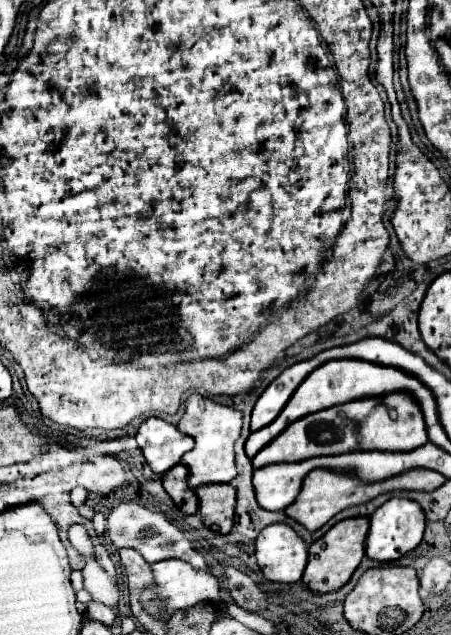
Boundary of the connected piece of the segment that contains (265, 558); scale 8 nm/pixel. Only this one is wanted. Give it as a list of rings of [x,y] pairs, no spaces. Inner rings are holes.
[[[272,523],[256,537],[256,559],[266,579],[296,583],[308,563],[308,545],[286,523]]]

